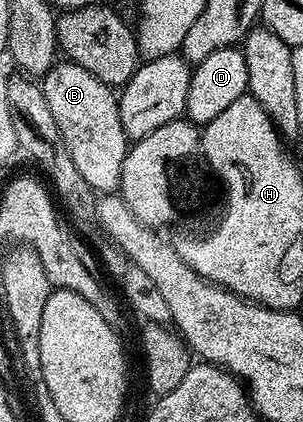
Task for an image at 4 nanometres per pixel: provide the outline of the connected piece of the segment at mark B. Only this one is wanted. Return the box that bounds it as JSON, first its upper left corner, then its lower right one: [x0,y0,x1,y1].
[41,60,129,192]

